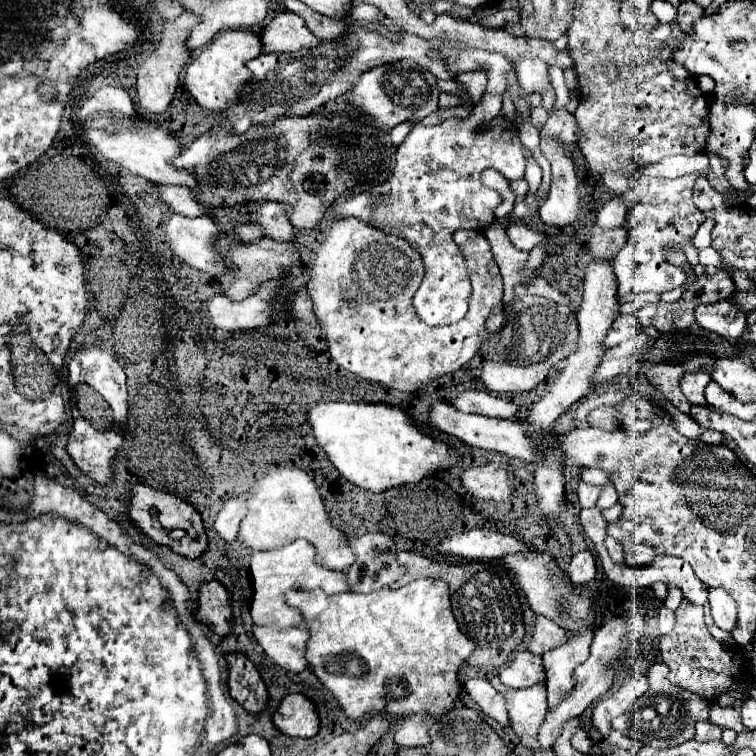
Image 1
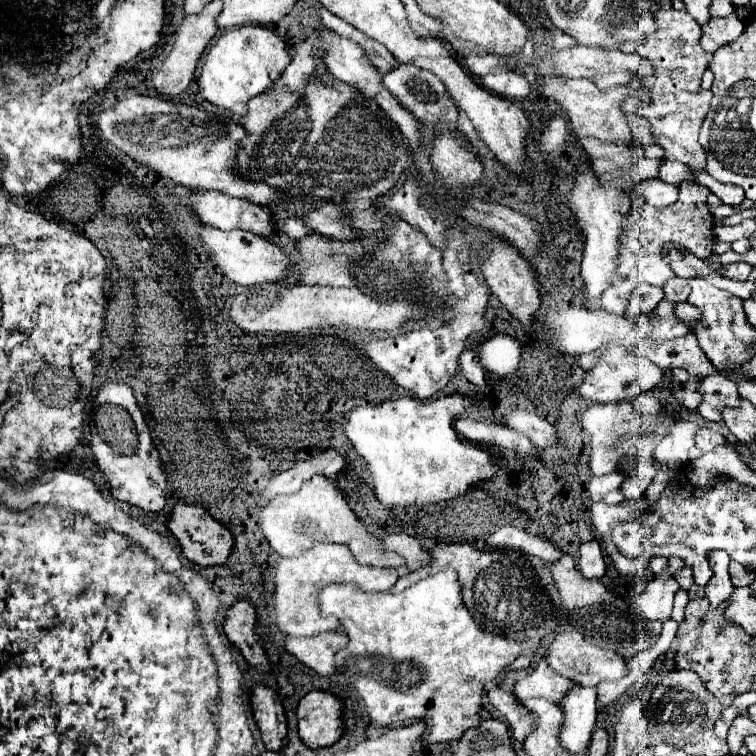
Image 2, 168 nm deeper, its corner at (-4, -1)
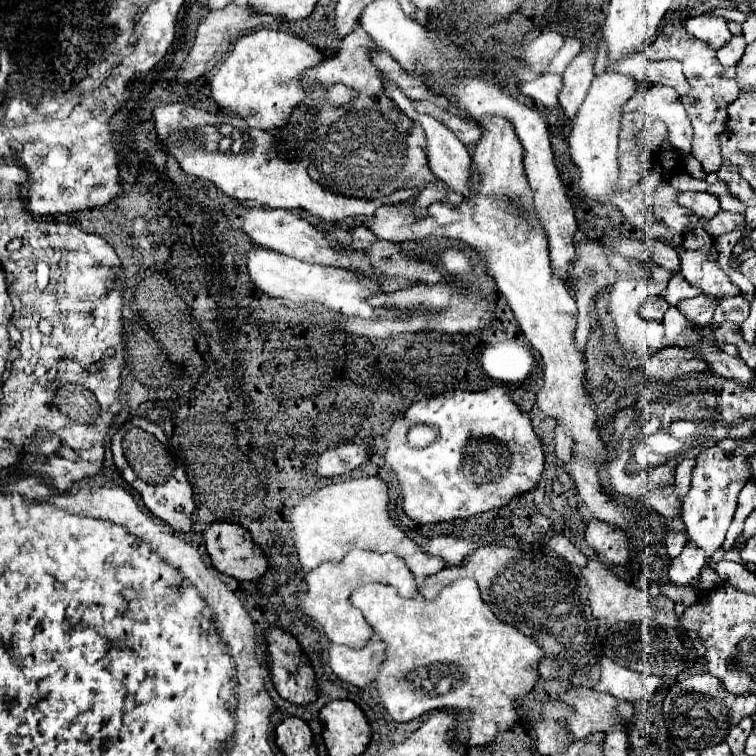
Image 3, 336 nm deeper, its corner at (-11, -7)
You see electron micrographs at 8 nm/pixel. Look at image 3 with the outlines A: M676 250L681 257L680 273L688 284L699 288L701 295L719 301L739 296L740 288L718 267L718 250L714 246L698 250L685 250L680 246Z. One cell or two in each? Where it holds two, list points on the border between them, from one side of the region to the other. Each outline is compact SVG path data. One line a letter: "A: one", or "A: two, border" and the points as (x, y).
A: one

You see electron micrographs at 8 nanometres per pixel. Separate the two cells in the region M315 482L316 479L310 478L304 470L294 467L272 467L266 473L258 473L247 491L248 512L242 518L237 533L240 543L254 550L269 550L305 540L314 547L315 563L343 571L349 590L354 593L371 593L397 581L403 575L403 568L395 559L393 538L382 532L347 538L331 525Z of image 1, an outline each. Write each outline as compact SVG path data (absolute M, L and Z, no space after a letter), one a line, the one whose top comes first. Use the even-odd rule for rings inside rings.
M272 467L266 473L258 473L247 491L248 512L237 533L240 543L254 550L269 550L305 540L314 547L316 564L346 572L354 563L355 555L348 547L347 536L331 525L315 482L316 479L310 478L304 470L294 467Z
M369 532L362 536L347 538L347 544L355 555L354 563L344 572L350 592L371 593L397 581L403 575L403 568L395 559L394 540L389 535L382 532Z

